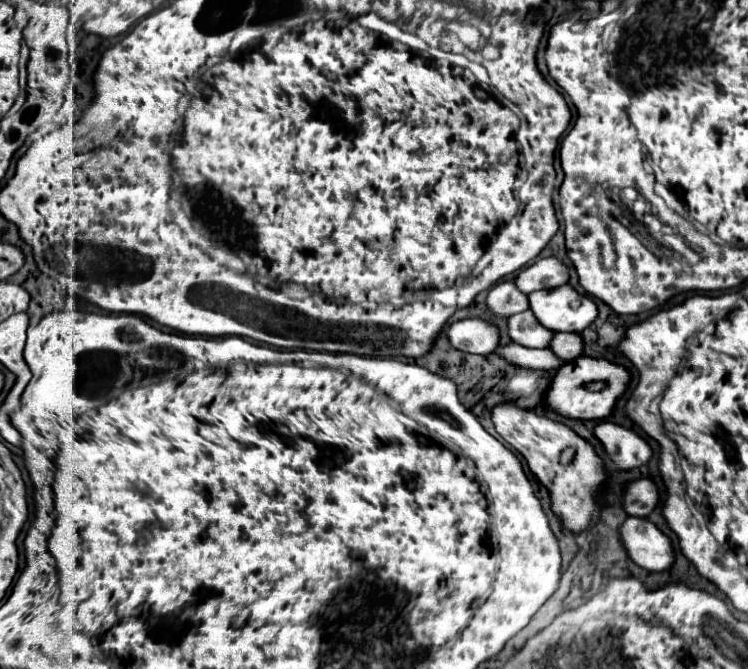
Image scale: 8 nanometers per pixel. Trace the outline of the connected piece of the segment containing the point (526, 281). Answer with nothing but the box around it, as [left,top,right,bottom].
[515,255,569,293]

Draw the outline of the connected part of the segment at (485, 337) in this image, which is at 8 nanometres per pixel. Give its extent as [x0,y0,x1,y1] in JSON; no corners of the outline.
[447,317,501,355]

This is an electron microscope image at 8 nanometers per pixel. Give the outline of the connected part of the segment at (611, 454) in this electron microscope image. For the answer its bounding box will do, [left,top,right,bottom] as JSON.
[595,421,653,469]

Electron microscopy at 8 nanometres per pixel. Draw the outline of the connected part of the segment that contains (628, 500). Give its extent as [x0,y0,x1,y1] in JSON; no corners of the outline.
[623,479,659,517]

